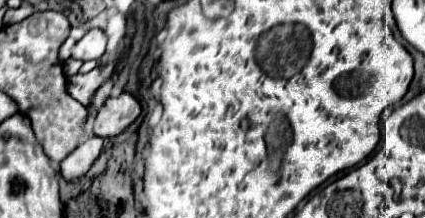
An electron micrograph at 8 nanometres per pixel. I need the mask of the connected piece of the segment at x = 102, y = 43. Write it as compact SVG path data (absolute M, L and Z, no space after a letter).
M92 28L80 42L76 42L76 46L72 48L72 58L78 58L82 62L100 60L106 50L106 42L108 42L108 36L104 34L104 30Z

